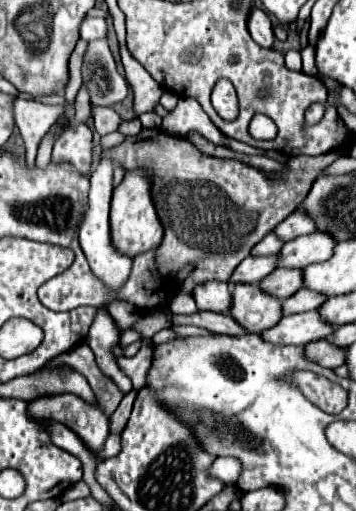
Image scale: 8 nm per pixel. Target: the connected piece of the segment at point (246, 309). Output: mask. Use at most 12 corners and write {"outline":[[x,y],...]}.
{"outline":[[255,283],[231,287],[233,315],[259,333],[283,317],[279,297]]}

